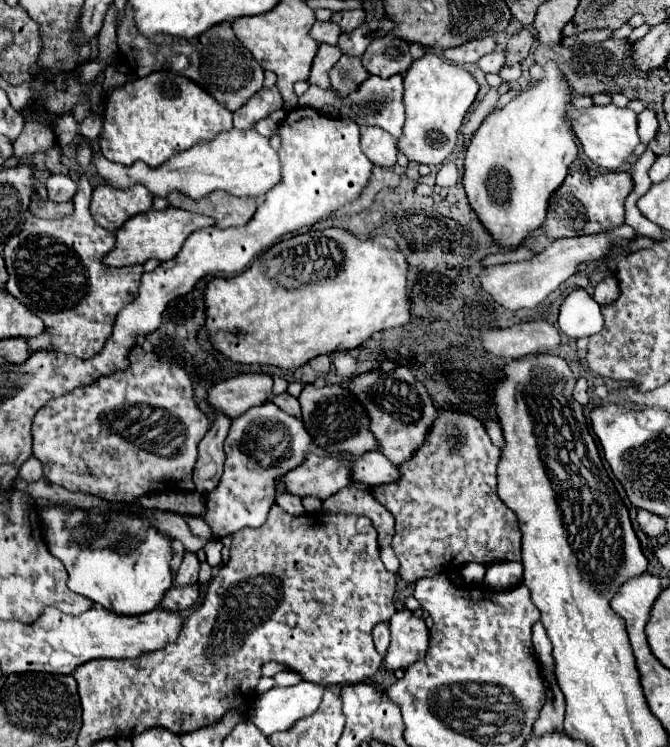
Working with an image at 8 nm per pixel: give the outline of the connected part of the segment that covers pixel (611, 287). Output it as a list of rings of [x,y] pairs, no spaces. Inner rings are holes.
[[[606,276],[594,286],[594,300],[598,304],[610,304],[618,298],[618,282],[614,276]]]

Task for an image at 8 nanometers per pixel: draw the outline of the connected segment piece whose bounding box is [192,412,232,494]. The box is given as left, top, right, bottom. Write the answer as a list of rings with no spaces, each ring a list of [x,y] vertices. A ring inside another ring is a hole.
[[[216,412],[216,420],[212,428],[206,432],[198,446],[198,462],[194,466],[192,480],[196,484],[196,490],[200,494],[208,494],[216,488],[216,482],[220,482],[222,464],[224,464],[224,438],[228,436],[228,426],[232,424],[232,418]]]

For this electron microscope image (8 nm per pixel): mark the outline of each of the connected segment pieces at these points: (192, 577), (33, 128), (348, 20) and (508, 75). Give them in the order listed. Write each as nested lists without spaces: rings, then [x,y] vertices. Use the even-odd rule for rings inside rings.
[[[186,552],[182,566],[180,566],[178,572],[174,574],[174,586],[176,586],[176,588],[192,586],[192,584],[196,582],[196,578],[198,578],[198,568],[200,568],[200,564],[198,564],[196,554]]]
[[[26,122],[22,128],[22,134],[14,142],[14,156],[26,158],[34,152],[48,150],[54,144],[56,144],[56,136],[54,136],[54,130],[50,126],[38,124],[38,122]]]
[[[344,10],[332,14],[332,22],[336,22],[342,28],[342,32],[352,32],[364,22],[364,18],[366,18],[364,10]]]
[[[518,62],[518,64],[512,64],[512,66],[502,66],[500,76],[502,76],[502,80],[508,80],[508,82],[518,80],[522,76],[522,64]]]

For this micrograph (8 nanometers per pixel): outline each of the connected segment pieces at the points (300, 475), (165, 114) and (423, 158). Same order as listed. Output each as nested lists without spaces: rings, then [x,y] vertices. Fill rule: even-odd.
[[[306,454],[306,460],[284,474],[288,492],[294,496],[316,496],[320,500],[330,498],[338,490],[352,486],[352,462],[338,460],[336,456]]]
[[[152,72],[108,94],[100,148],[112,162],[130,166],[142,160],[158,168],[174,154],[192,148],[200,140],[212,140],[218,132],[232,128],[232,112],[220,106],[210,94],[204,94],[192,80],[172,72]]]
[[[426,52],[414,60],[404,74],[404,106],[406,124],[404,136],[398,140],[398,150],[418,164],[440,166],[454,152],[456,138],[464,116],[478,94],[478,82],[474,76],[458,64],[448,64],[442,56]]]

